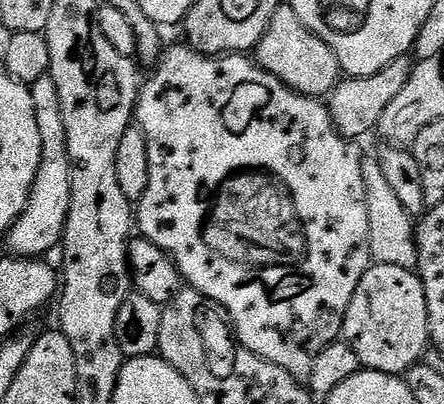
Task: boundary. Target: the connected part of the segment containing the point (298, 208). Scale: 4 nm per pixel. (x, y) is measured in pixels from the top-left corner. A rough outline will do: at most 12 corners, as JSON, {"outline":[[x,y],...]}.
{"outline":[[167,44],[136,229],[305,382],[372,264],[357,144]]}

